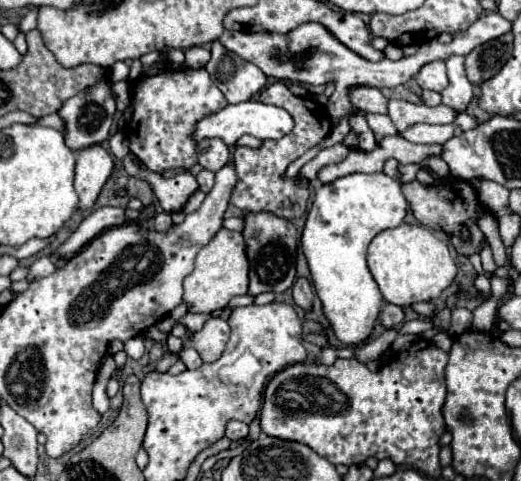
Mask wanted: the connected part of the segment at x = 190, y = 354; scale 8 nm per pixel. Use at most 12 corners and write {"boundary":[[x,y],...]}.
{"boundary":[[191,346],[175,354],[187,368],[199,368],[203,360]]}

